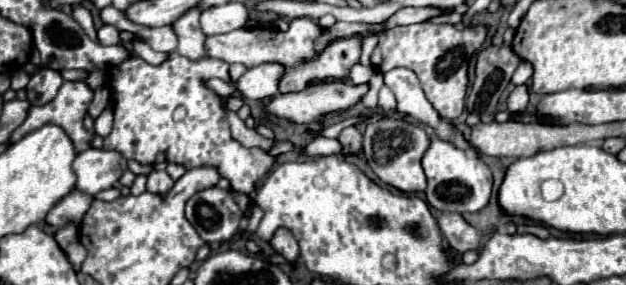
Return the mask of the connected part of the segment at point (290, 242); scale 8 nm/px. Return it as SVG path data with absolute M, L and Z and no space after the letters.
M278 230L272 238L272 248L284 256L284 260L294 266L300 258L300 252L298 252L298 242L292 238L292 234L288 234L288 230Z

